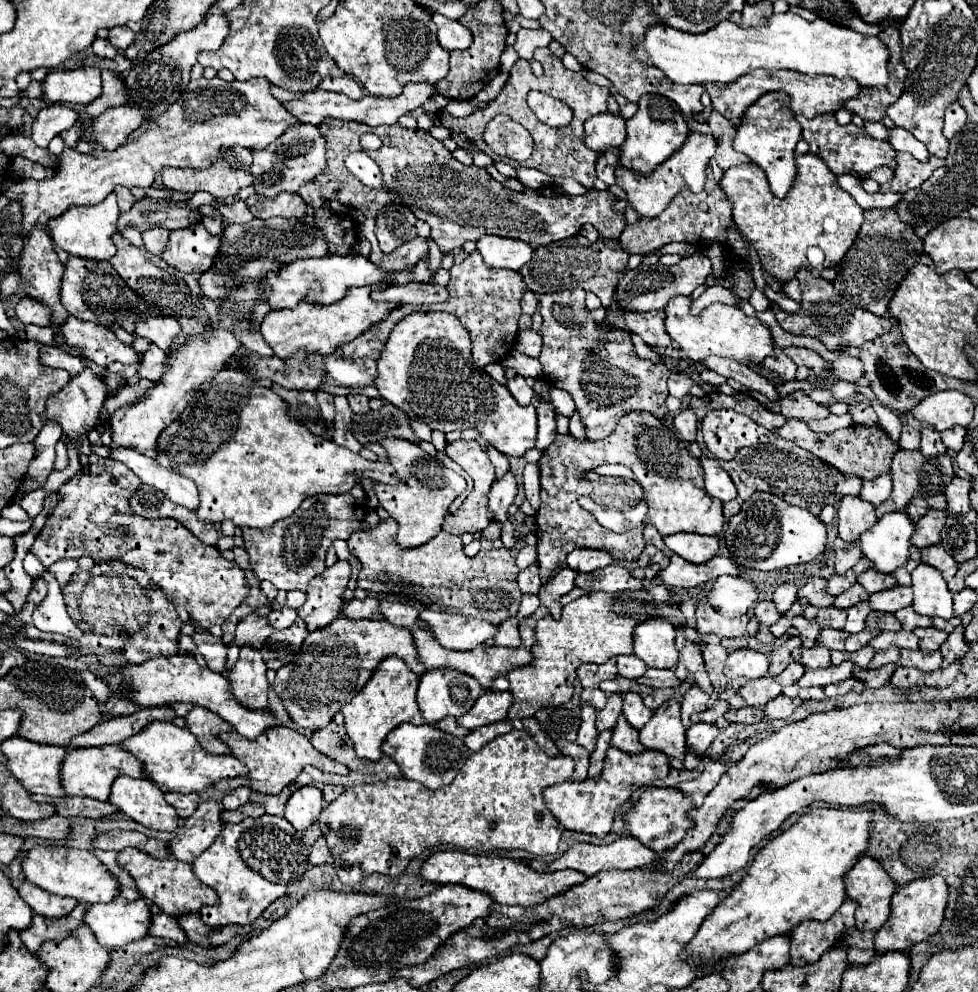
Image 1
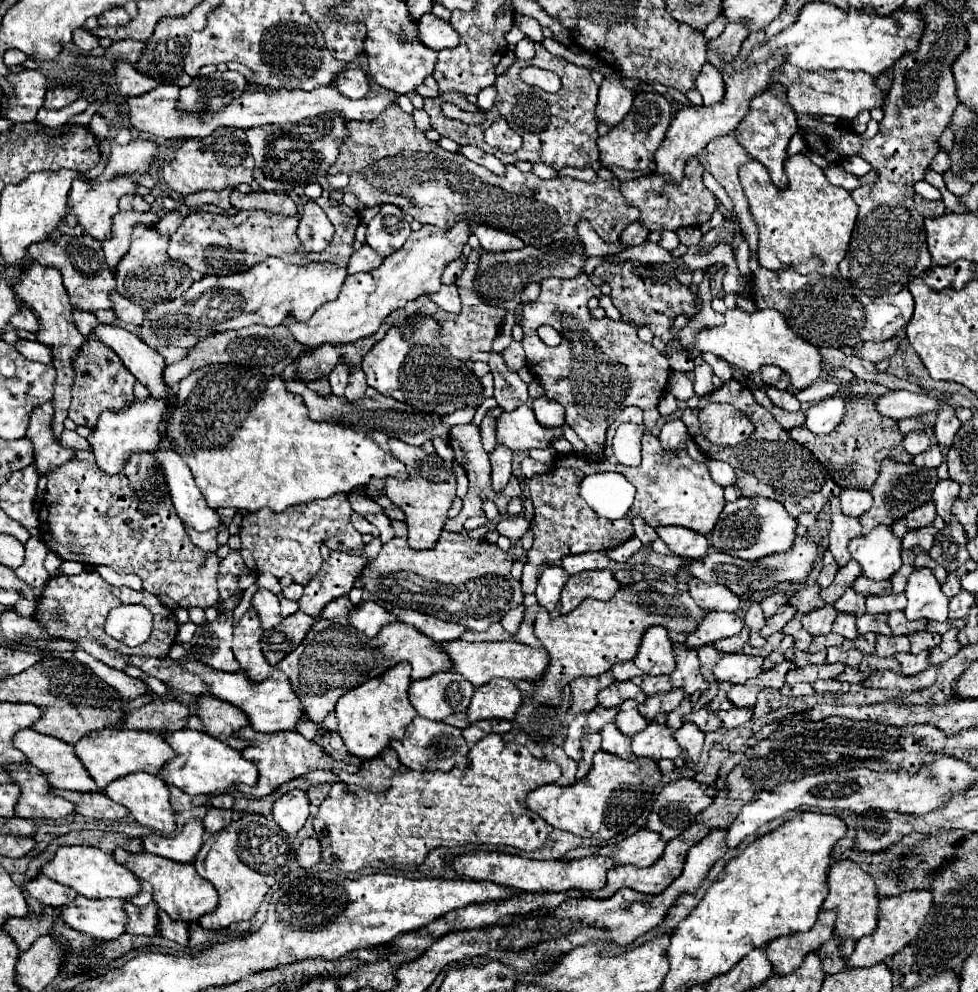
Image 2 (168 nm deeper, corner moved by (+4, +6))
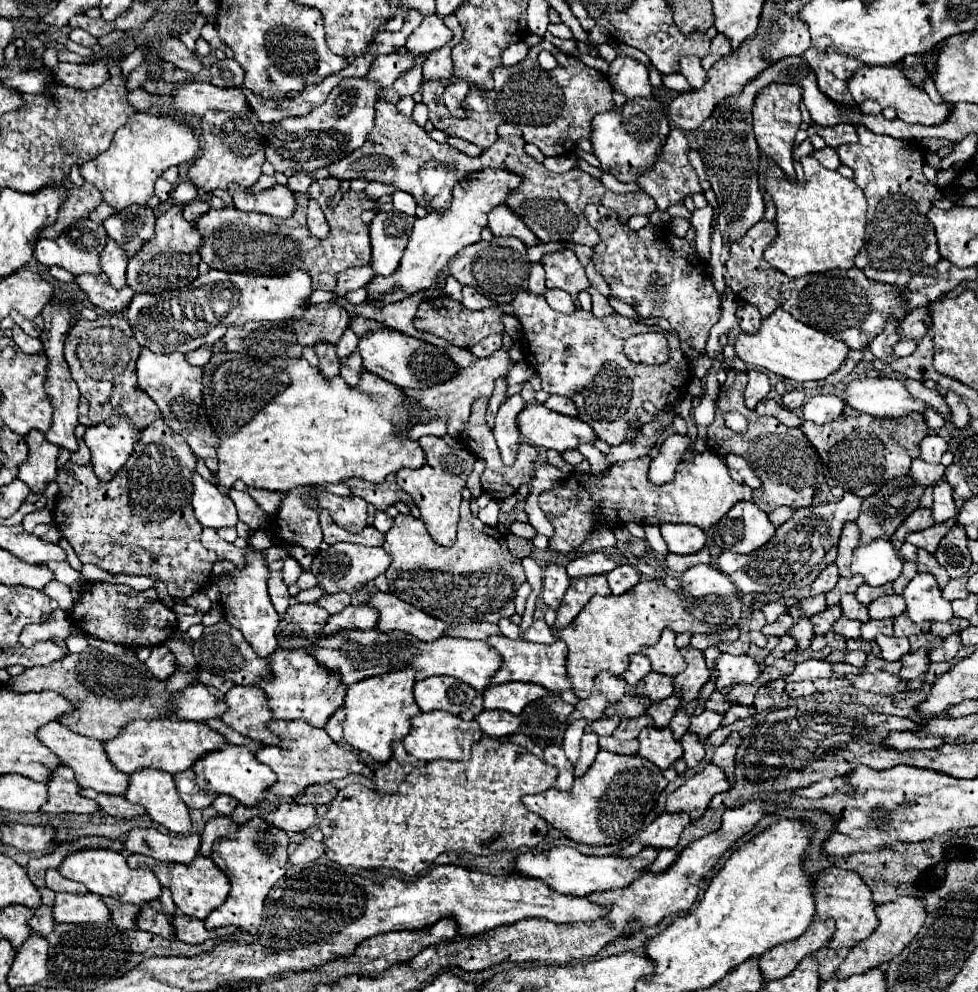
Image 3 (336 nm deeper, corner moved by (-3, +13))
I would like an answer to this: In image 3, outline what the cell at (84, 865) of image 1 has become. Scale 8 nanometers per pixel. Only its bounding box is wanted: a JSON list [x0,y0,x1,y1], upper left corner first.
[59,850,161,906]

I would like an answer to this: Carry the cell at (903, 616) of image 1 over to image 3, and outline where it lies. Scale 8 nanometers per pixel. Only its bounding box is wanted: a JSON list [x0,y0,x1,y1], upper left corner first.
[893,614,931,636]

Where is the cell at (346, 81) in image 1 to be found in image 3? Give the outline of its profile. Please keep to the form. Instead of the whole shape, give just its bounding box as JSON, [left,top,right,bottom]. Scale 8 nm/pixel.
[367,54,415,88]

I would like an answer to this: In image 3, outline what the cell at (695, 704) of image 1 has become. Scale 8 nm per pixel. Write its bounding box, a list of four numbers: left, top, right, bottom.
[669,706,689,740]

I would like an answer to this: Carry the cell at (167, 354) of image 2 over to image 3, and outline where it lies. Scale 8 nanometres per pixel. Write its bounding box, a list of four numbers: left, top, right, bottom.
[187,346,213,366]

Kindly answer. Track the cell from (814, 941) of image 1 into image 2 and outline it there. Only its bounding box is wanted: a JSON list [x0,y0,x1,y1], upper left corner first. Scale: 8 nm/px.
[766,909,836,975]

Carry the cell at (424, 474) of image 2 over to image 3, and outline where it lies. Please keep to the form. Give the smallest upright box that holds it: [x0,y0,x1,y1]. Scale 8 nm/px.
[397,436,475,546]

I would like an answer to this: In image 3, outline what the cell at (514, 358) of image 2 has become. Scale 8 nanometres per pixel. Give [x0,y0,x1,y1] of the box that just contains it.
[407,334,513,436]

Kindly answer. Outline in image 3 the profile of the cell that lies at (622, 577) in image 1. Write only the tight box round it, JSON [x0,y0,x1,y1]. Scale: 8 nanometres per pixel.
[553,574,611,630]

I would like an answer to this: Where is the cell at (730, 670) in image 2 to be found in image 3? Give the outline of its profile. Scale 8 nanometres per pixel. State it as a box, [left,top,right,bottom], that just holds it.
[715,654,761,690]

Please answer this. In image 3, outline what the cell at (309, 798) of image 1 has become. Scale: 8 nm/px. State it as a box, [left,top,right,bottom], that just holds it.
[265,802,315,834]

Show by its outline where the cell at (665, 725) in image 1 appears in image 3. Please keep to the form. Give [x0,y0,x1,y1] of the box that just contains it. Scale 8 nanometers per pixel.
[637,726,683,770]

